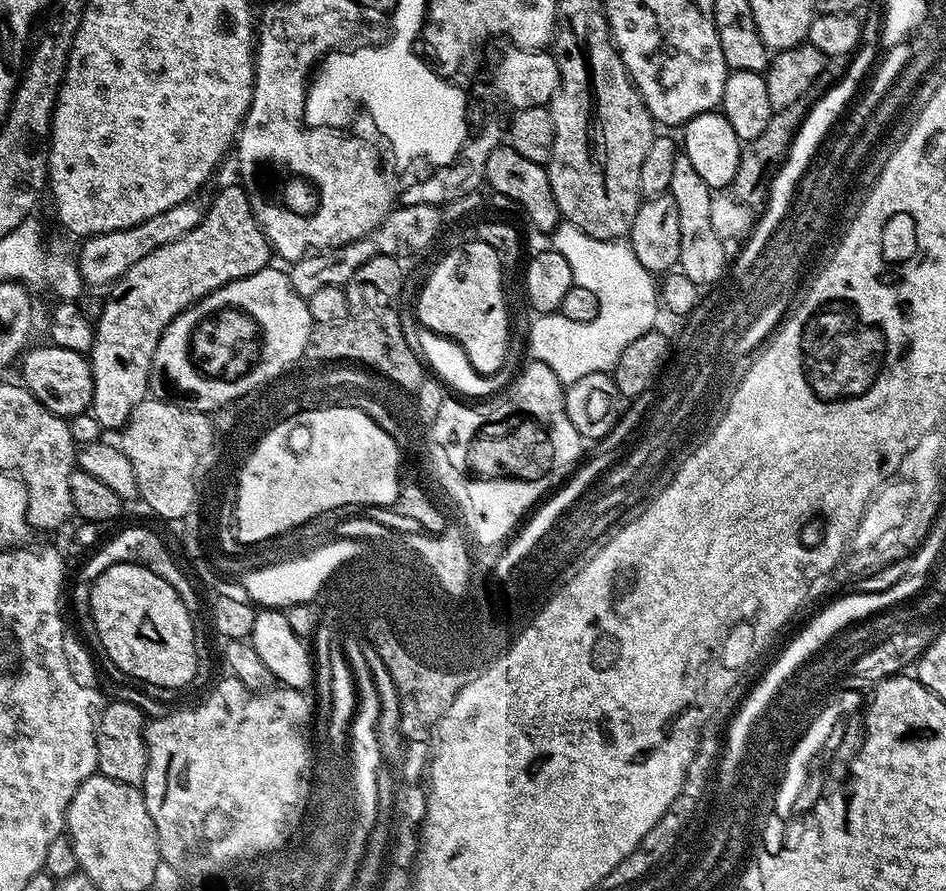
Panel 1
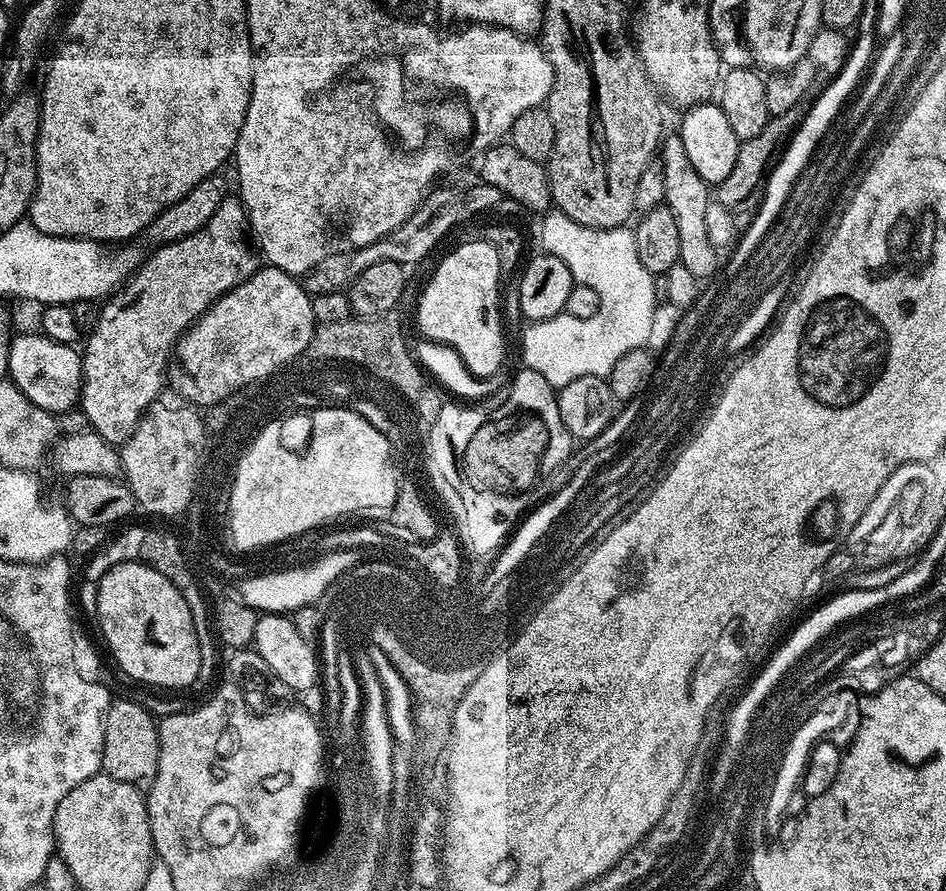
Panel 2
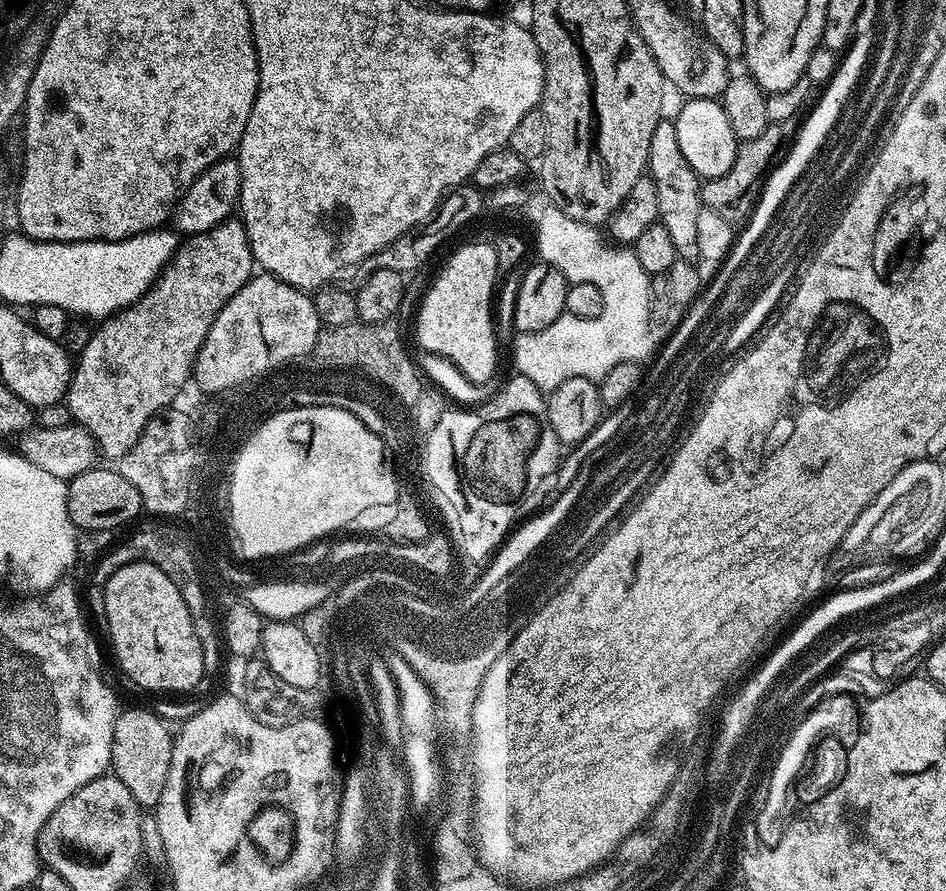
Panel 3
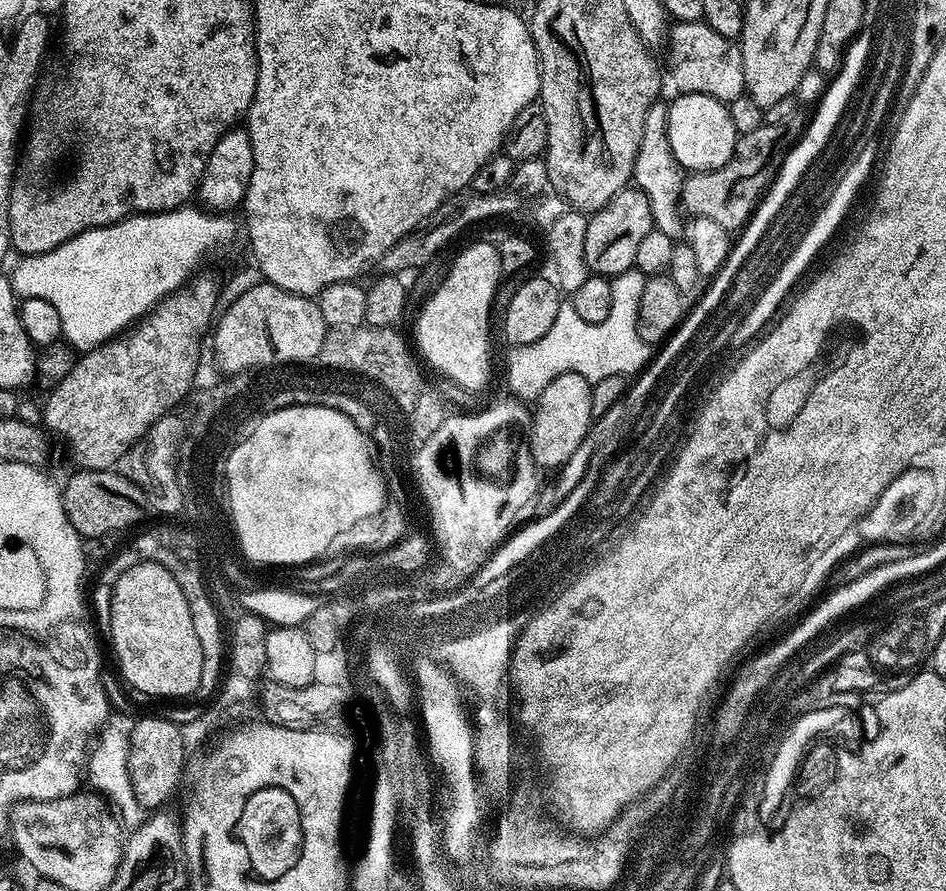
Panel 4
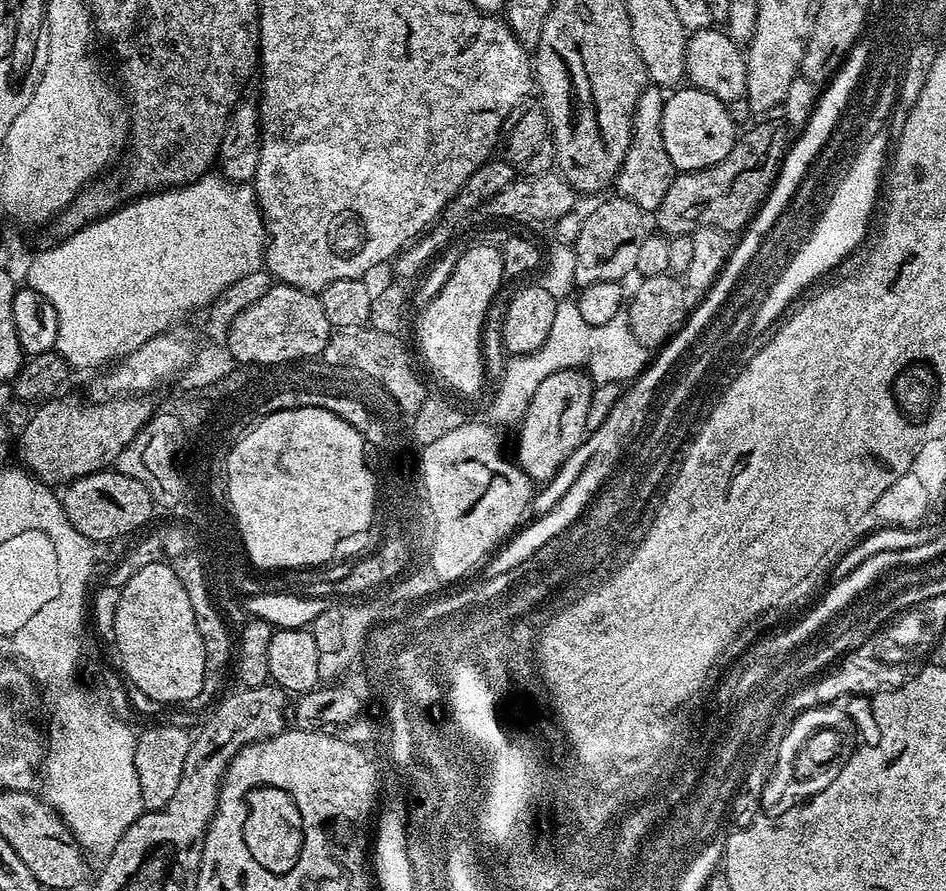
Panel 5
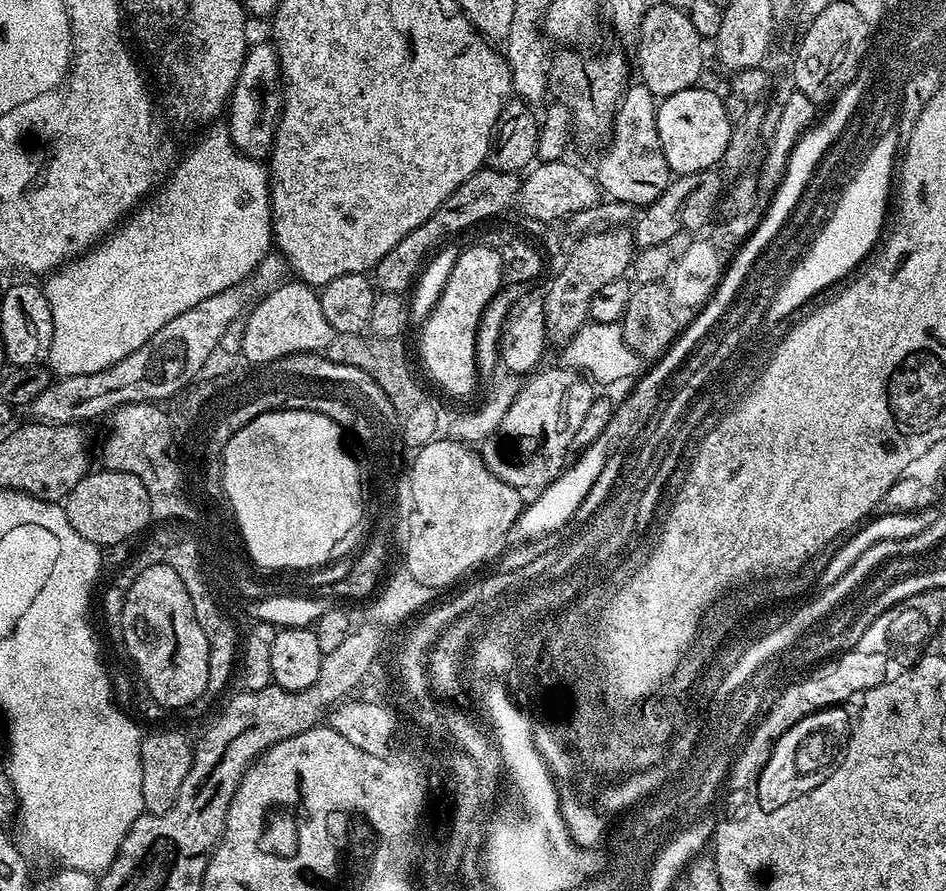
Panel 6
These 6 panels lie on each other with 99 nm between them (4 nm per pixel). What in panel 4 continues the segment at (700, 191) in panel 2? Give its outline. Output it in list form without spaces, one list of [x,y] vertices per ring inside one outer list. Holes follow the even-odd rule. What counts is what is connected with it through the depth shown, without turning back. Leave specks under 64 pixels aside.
[[[657,102],[652,104],[646,114],[642,146],[638,146],[638,158],[632,175],[635,187],[641,188],[646,194],[646,198],[650,198],[653,225],[658,230],[662,230],[662,234],[666,234],[674,242],[679,241],[686,232],[686,220],[682,215],[680,203],[686,170],[678,162],[678,158],[674,158],[674,150],[670,150],[667,103]]]

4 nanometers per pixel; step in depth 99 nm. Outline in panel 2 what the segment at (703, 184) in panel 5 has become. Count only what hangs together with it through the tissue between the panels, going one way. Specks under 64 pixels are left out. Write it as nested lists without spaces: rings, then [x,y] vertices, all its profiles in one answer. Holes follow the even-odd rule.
[[[811,95],[804,96],[791,110],[786,110],[786,114],[771,117],[766,122],[766,126],[762,126],[762,134],[741,143],[738,158],[734,158],[734,170],[730,170],[730,174],[726,174],[722,183],[715,185],[715,203],[726,206],[726,210],[730,210],[733,214],[748,211],[751,213],[760,204],[771,172],[778,166],[796,128],[806,118],[812,104],[813,97]]]

